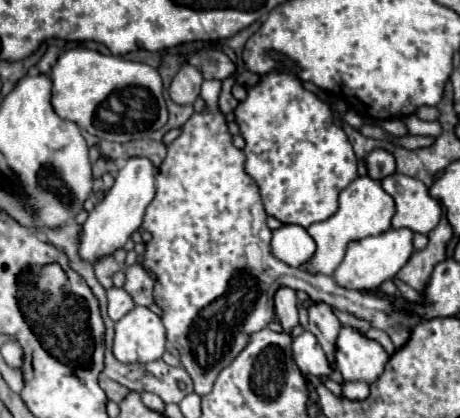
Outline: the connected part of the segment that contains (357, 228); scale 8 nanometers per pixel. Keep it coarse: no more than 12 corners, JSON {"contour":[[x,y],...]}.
{"contour":[[357,177],[337,213],[307,229],[317,243],[303,269],[331,275],[347,245],[389,229],[395,201]]}

